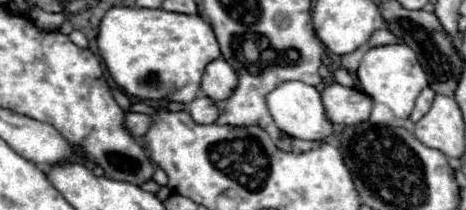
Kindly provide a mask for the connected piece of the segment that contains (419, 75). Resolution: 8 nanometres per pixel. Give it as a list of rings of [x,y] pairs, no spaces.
[[[403,43],[397,45],[383,45],[383,47],[373,47],[365,53],[359,69],[357,69],[357,79],[361,83],[361,89],[373,99],[383,105],[387,105],[395,117],[407,119],[413,111],[415,99],[419,93],[429,85],[427,75],[419,65],[417,53]]]

